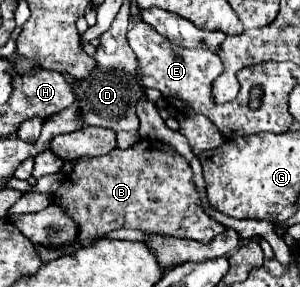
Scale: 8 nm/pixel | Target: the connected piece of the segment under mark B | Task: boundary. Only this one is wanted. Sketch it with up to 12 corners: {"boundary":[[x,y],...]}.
{"boundary":[[166,142],[78,162],[54,192],[90,246],[118,228],[224,226]]}

